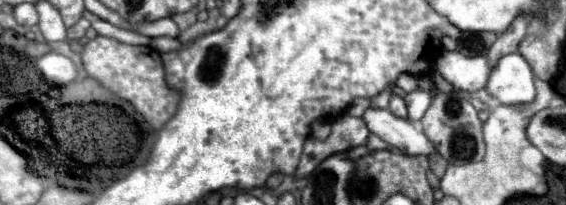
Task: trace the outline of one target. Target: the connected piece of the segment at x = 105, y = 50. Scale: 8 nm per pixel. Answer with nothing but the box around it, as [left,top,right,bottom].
[83,35,179,131]

